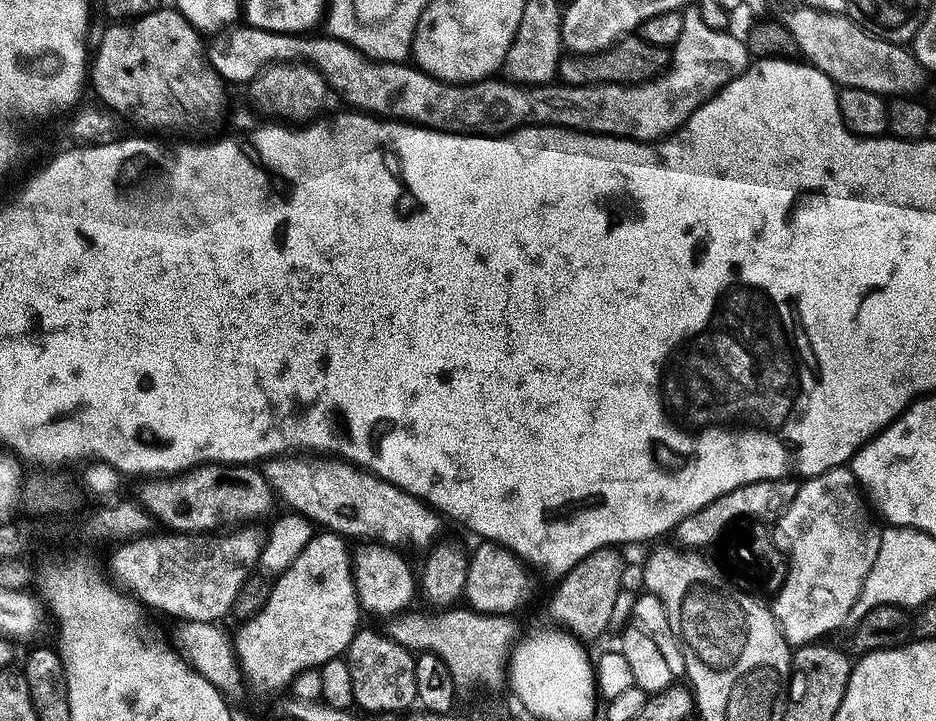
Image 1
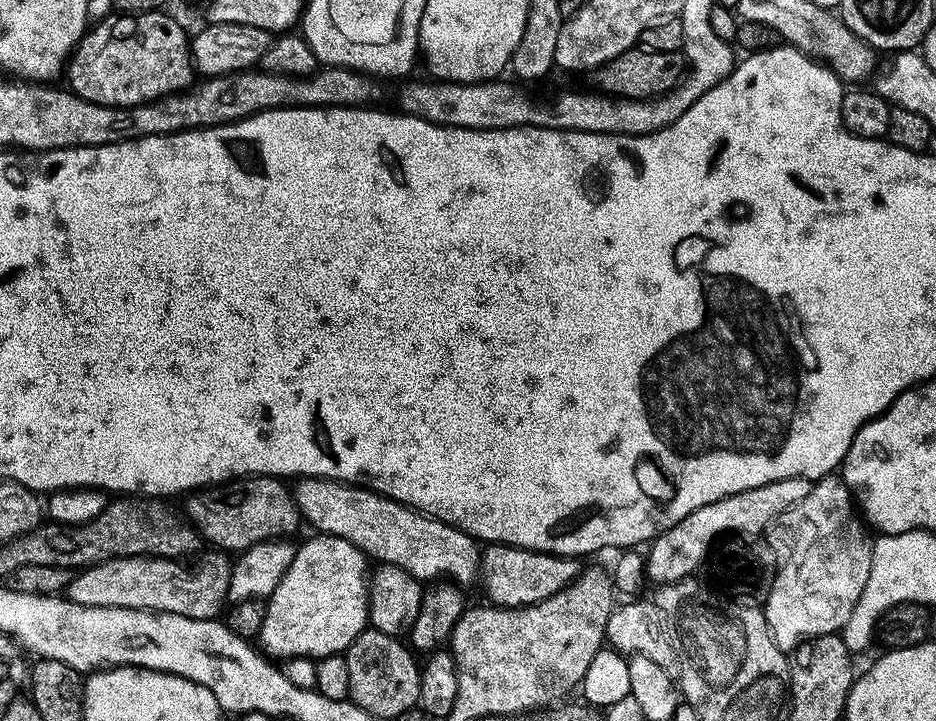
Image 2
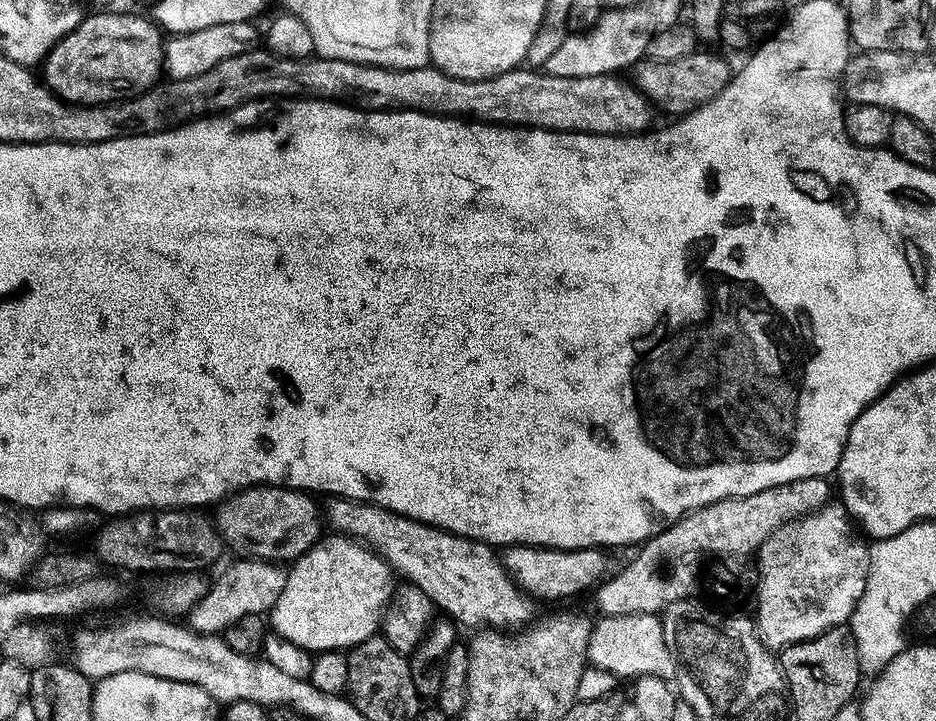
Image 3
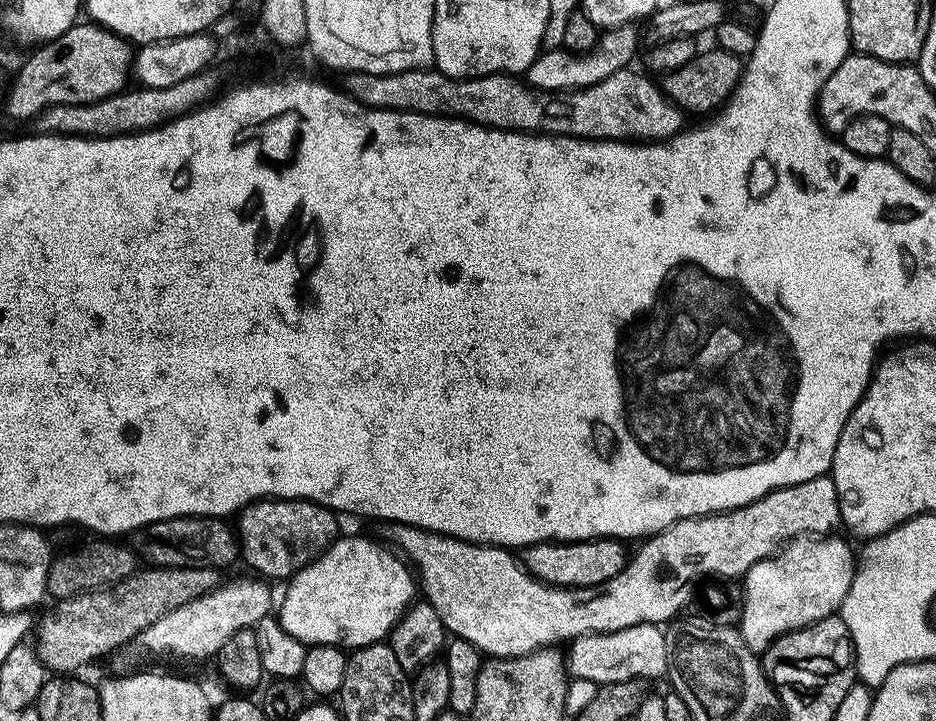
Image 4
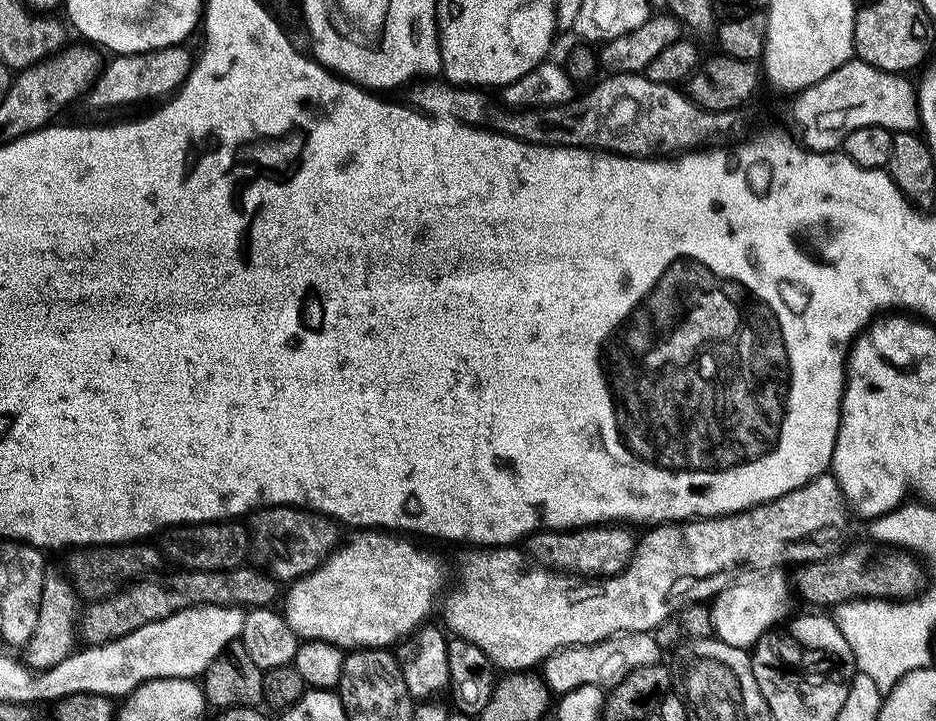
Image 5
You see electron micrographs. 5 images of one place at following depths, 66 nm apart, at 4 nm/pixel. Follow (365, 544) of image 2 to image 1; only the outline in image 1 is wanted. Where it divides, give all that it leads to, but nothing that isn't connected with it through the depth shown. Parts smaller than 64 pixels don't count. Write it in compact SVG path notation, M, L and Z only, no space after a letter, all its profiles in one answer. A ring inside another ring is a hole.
M292 454L287 458L267 461L262 471L270 482L272 491L283 503L285 500L292 507L289 509L295 515L306 517L313 525L320 527L321 524L321 529L334 532L349 541L386 544L397 550L409 550L408 548L412 547L428 550L441 539L440 531L443 530L445 521L439 512L429 508L418 498L398 490L390 482L356 467L355 464L349 464L339 458L301 458Z

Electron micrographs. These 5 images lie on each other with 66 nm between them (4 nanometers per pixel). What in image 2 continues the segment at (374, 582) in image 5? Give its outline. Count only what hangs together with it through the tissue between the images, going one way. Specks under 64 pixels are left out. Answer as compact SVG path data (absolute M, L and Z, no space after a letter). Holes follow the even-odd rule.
M323 534L313 535L313 540L308 540L303 545L299 545L296 561L290 566L290 570L282 578L282 582L277 586L276 591L271 593L270 599L267 601L268 613L266 614L266 622L264 628L260 631L258 637L259 643L264 643L263 651L269 657L277 656L280 662L297 660L298 658L306 658L307 660L321 661L325 656L338 656L347 653L348 647L362 635L369 627L368 623L368 586L370 583L370 564L363 552L357 550L350 542L346 542L342 538L334 538Z

